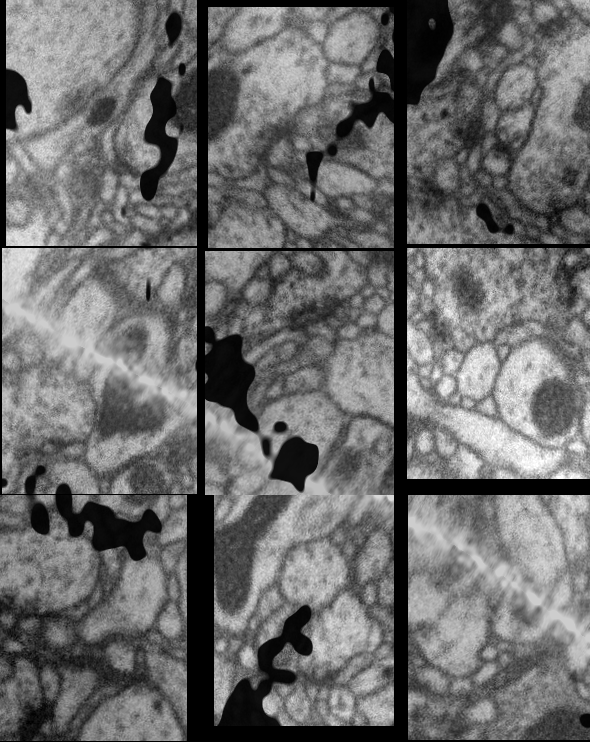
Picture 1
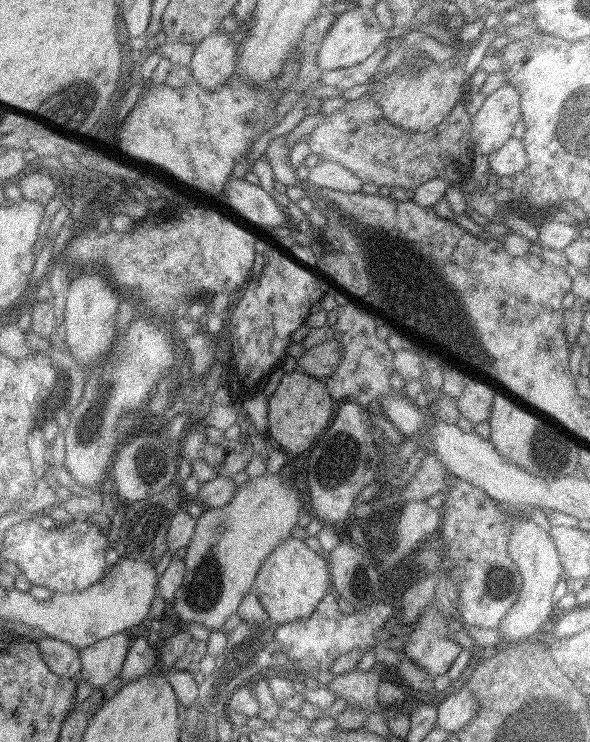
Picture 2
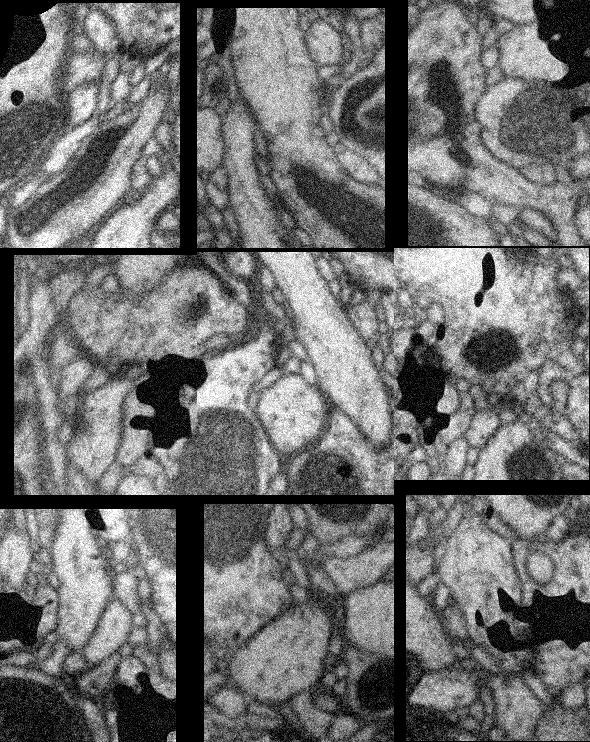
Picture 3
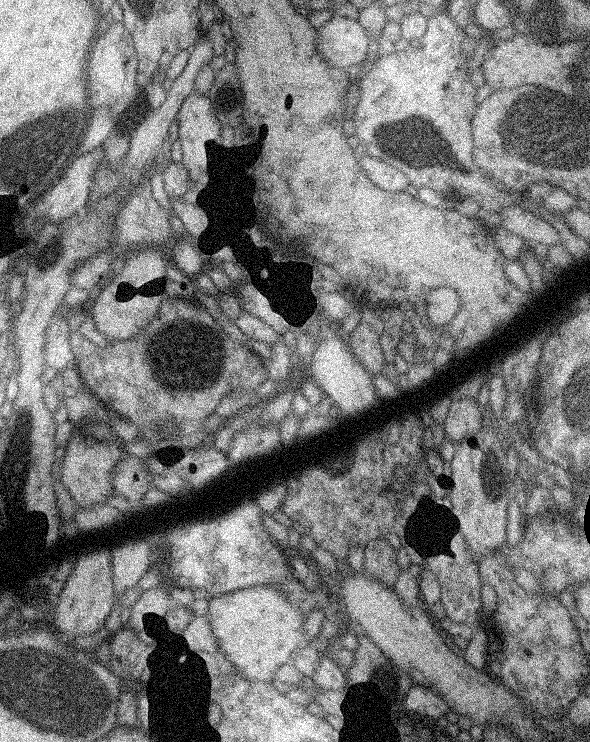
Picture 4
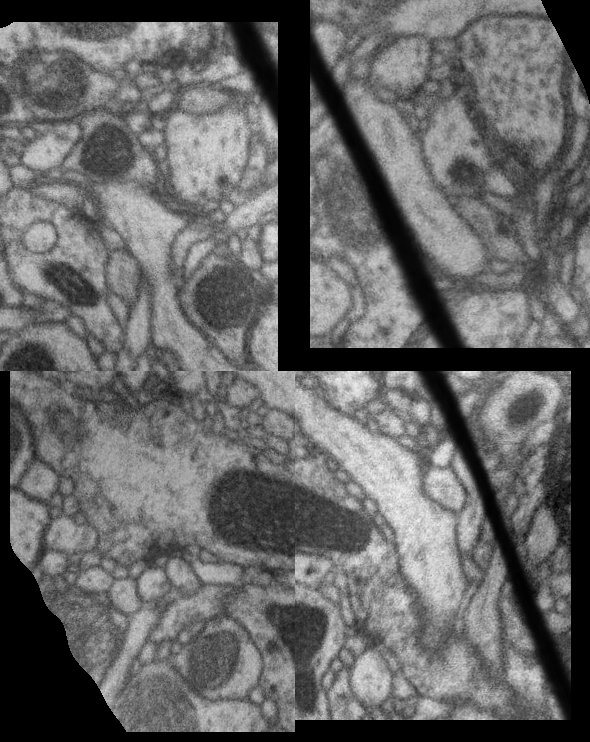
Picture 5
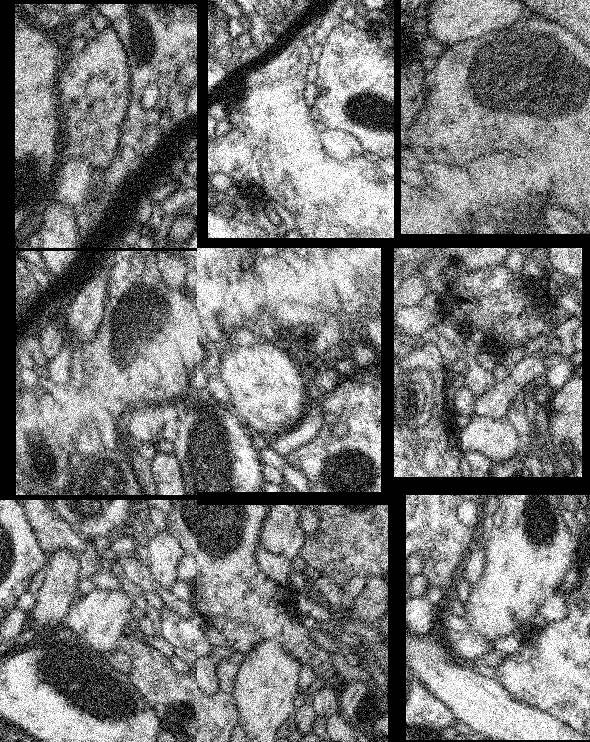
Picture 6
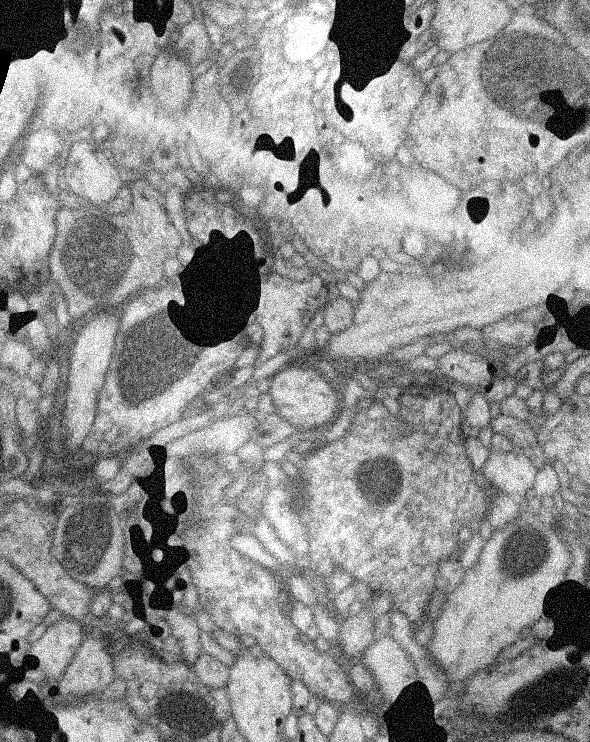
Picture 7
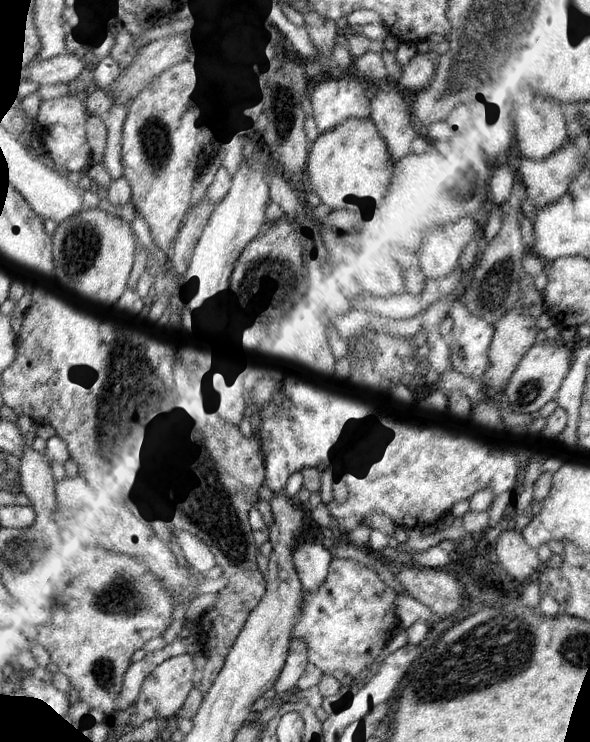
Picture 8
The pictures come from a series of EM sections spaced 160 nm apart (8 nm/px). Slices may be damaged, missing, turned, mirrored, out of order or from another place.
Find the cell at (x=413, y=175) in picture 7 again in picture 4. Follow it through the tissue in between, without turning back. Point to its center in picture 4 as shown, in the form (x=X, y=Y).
(x=524, y=223)

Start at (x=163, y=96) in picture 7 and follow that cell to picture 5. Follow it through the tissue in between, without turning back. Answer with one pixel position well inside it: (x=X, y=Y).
(x=440, y=484)

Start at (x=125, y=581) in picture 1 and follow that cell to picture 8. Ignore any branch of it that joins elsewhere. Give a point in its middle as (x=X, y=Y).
(x=585, y=221)

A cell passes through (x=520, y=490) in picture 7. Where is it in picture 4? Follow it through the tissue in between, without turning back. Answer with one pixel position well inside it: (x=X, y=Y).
(x=460, y=419)

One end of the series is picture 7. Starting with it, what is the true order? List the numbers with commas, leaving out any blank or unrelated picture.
7, 6, 4, 3, 5, 8, 2, 1

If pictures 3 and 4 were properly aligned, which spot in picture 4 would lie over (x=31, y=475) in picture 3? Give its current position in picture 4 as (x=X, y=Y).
(x=37, y=481)

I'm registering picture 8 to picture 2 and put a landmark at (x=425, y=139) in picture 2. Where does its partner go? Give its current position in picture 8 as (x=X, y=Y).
(x=113, y=560)

